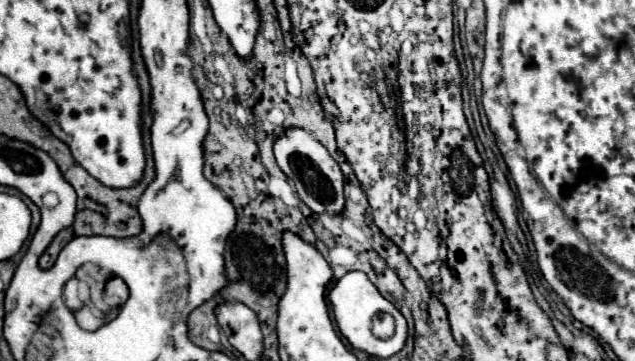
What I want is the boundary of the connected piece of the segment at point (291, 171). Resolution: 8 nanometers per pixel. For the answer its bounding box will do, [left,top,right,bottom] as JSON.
[275,127,345,215]

